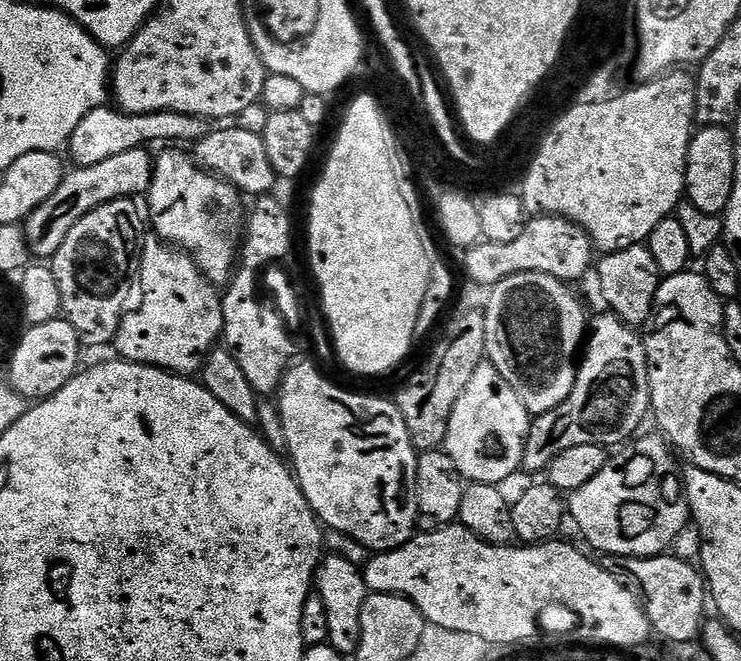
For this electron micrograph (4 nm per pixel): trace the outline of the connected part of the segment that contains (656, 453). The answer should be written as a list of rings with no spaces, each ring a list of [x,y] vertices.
[[[641,435],[621,447],[586,486],[567,497],[571,523],[573,520],[580,527],[589,549],[597,548],[604,556],[659,556],[671,549],[668,547],[684,527],[689,527],[681,465],[676,465],[669,441],[655,435]]]

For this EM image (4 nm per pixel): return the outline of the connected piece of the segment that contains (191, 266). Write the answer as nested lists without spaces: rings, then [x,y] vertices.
[[[149,235],[140,249],[140,271],[138,273],[138,292],[140,305],[125,312],[124,320],[114,341],[115,355],[132,364],[148,364],[152,368],[163,368],[166,372],[177,374],[196,374],[204,367],[209,353],[217,347],[224,330],[222,318],[222,296],[217,285],[212,284],[198,270],[198,266],[185,252],[169,246],[159,236]]]

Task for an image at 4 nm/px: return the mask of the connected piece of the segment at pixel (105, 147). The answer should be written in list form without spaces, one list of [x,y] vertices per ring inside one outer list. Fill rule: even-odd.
[[[112,106],[95,108],[78,122],[74,134],[68,139],[66,152],[72,155],[76,168],[98,166],[98,162],[106,162],[106,158],[115,158],[118,154],[126,154],[126,150],[148,148],[152,144],[180,142],[176,140],[201,140],[210,131],[209,121],[201,116],[178,114],[177,112],[155,112],[154,114],[129,116]]]

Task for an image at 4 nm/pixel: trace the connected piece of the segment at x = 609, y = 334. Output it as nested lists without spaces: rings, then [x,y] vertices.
[[[603,315],[593,324],[591,321],[586,351],[576,369],[570,398],[532,420],[522,465],[525,473],[543,473],[550,461],[558,458],[562,450],[570,450],[570,446],[623,445],[641,431],[640,423],[647,416],[649,419],[652,399],[646,346],[641,333],[629,324],[623,324],[618,316]]]

